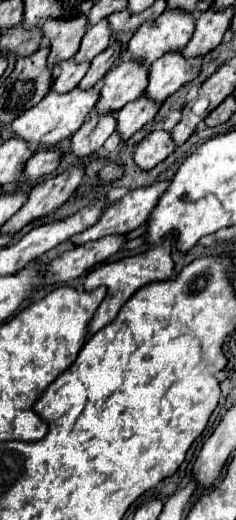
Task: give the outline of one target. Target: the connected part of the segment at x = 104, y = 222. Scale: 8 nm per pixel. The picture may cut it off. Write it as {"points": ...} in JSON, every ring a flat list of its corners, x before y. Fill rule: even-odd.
{"points":[[163,180,147,188,129,190,121,200,117,200,111,208,105,210,105,214,99,218,97,224,75,234,71,240,75,244,85,244,109,234,125,234,139,228,141,224,147,222,153,208,157,206,161,192,165,192,167,186,169,186,169,180]]}

